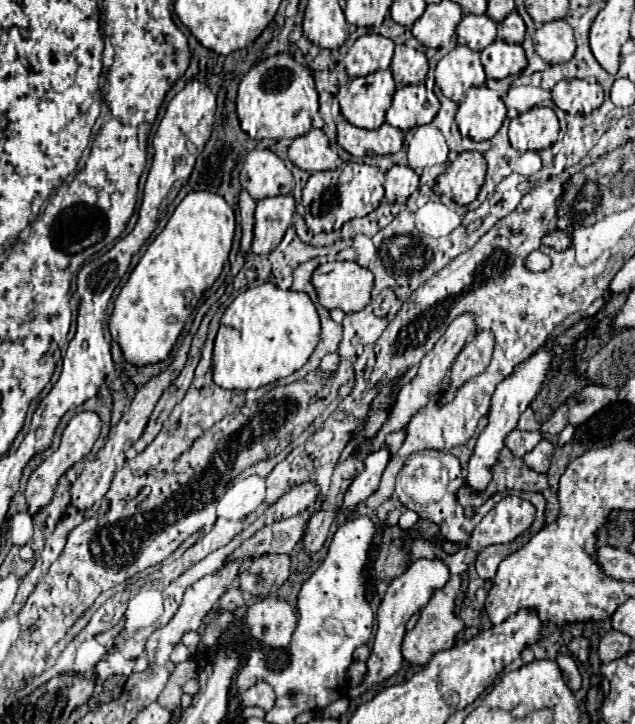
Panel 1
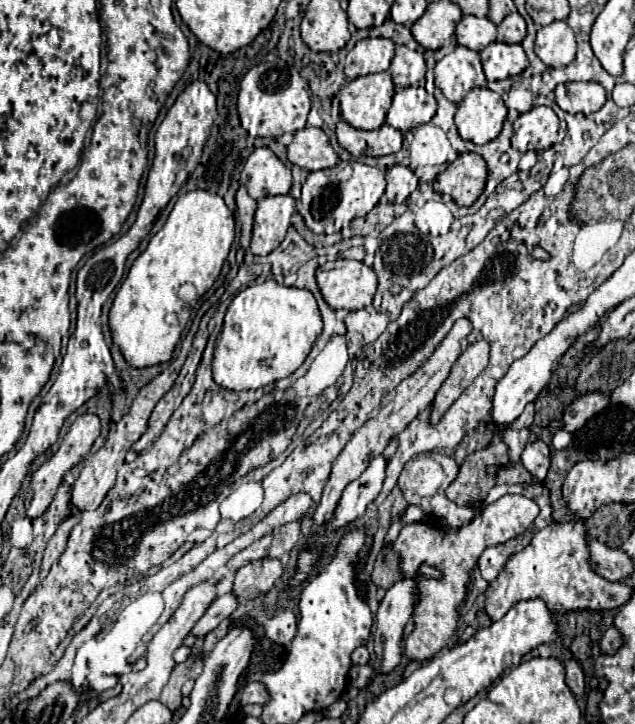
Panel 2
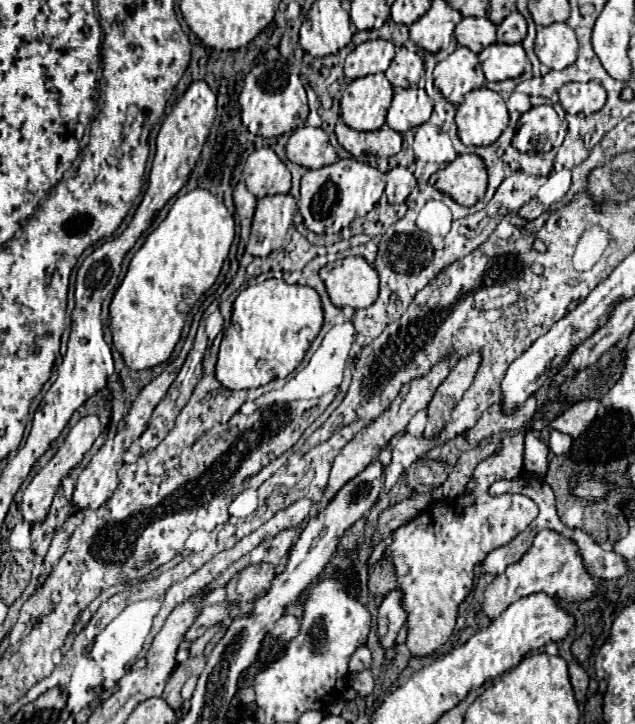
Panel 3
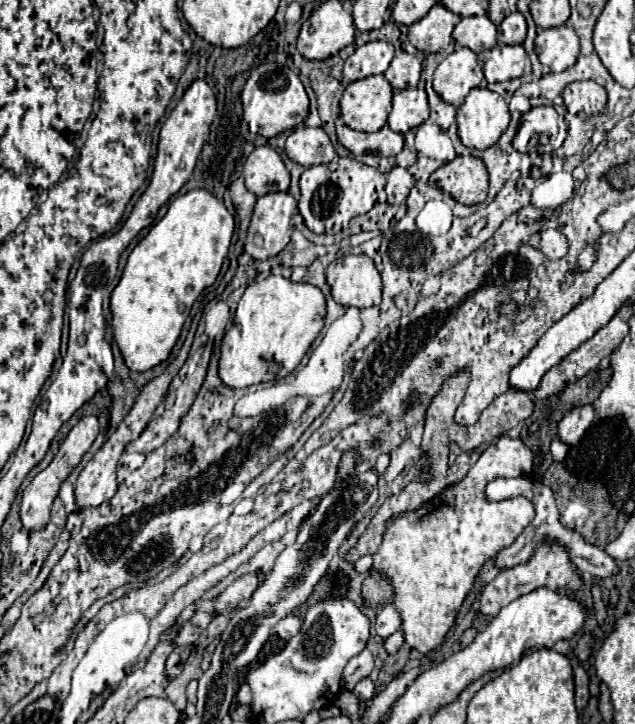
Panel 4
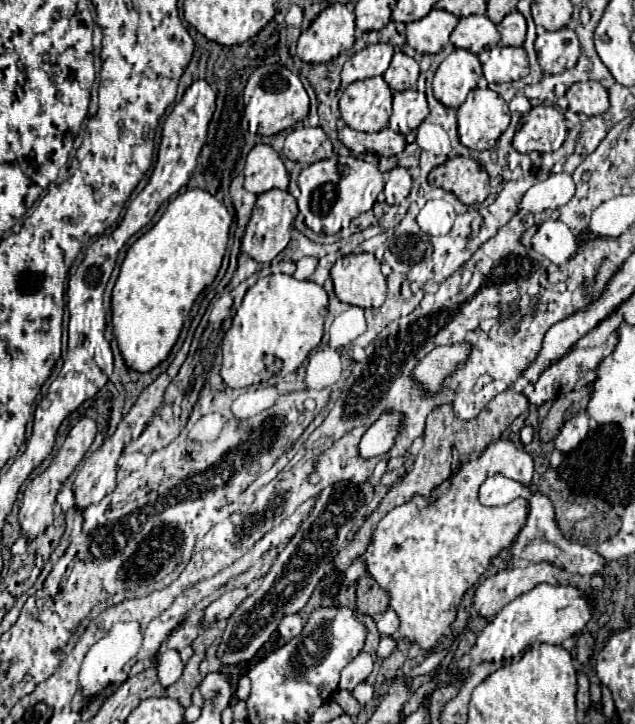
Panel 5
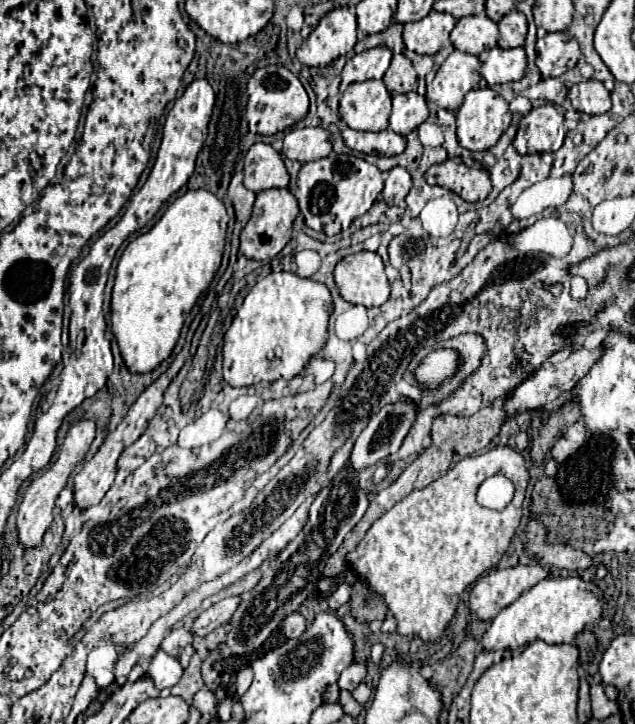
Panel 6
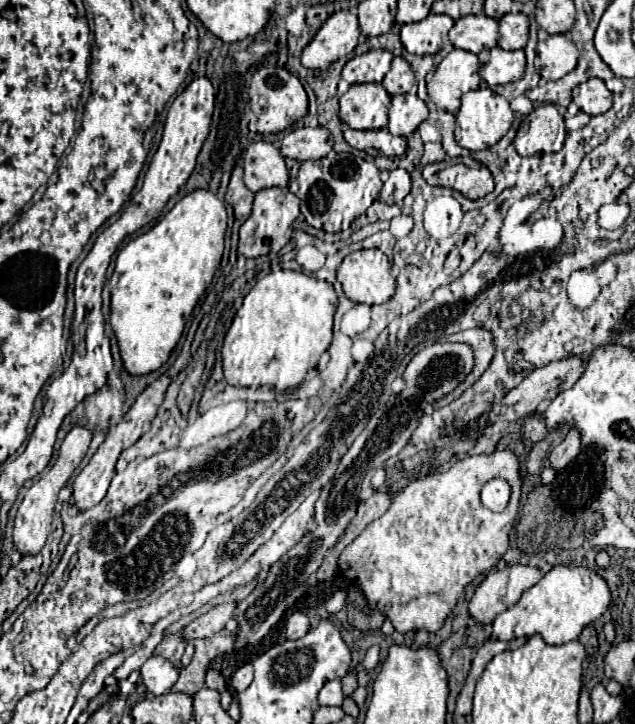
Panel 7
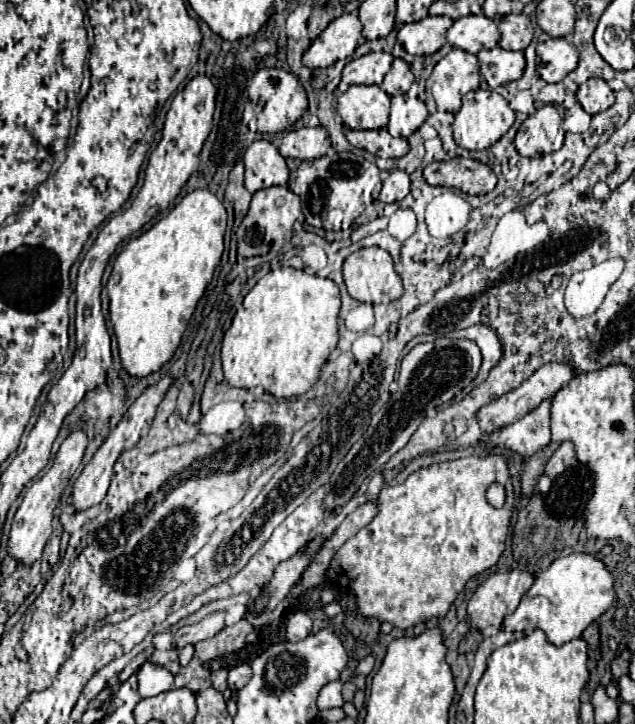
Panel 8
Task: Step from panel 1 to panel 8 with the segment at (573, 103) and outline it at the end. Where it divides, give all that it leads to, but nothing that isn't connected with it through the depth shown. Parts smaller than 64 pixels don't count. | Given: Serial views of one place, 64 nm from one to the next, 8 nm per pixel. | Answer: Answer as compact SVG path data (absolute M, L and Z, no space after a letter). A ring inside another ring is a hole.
M590 78L578 88L578 102L588 114L598 114L614 104L614 92L602 78Z

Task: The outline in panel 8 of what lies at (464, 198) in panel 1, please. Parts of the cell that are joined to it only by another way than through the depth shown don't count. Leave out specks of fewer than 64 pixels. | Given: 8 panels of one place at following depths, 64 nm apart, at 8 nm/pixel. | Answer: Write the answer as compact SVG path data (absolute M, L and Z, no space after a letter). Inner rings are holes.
M460 156L428 164L424 168L424 178L432 186L458 188L466 194L486 194L496 186L496 174L492 174L490 166Z

